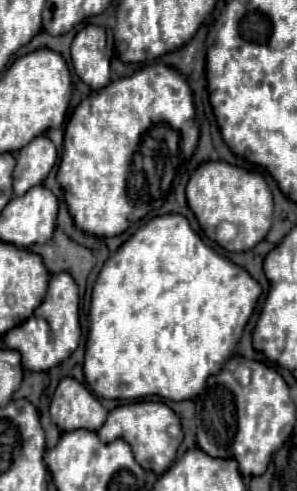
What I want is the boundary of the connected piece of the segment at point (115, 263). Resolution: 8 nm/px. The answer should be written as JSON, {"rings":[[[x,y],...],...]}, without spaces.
{"rings":[[[166,214],[166,216],[156,216],[152,218],[146,226],[142,226],[128,242],[124,242],[118,252],[110,256],[110,260],[104,264],[100,270],[94,290],[92,290],[92,304],[90,304],[90,334],[86,340],[86,358],[84,358],[84,376],[90,388],[102,396],[102,398],[114,398],[114,400],[140,400],[146,396],[160,396],[164,400],[188,400],[198,396],[206,387],[208,376],[218,374],[222,370],[222,364],[232,356],[246,322],[252,316],[252,310],[262,294],[260,284],[240,266],[230,262],[228,258],[220,256],[214,252],[210,246],[202,242],[202,238],[190,228],[188,220],[182,214]]]}

